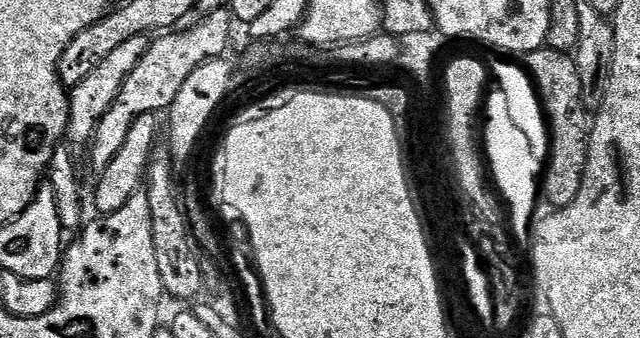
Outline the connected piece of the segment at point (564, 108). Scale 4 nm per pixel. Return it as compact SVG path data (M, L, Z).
M547 47L527 54L526 61L527 72L538 90L550 130L550 152L546 158L546 172L542 177L542 197L552 204L553 210L564 209L574 203L584 182L588 162L590 112L583 103L579 67L569 54Z

